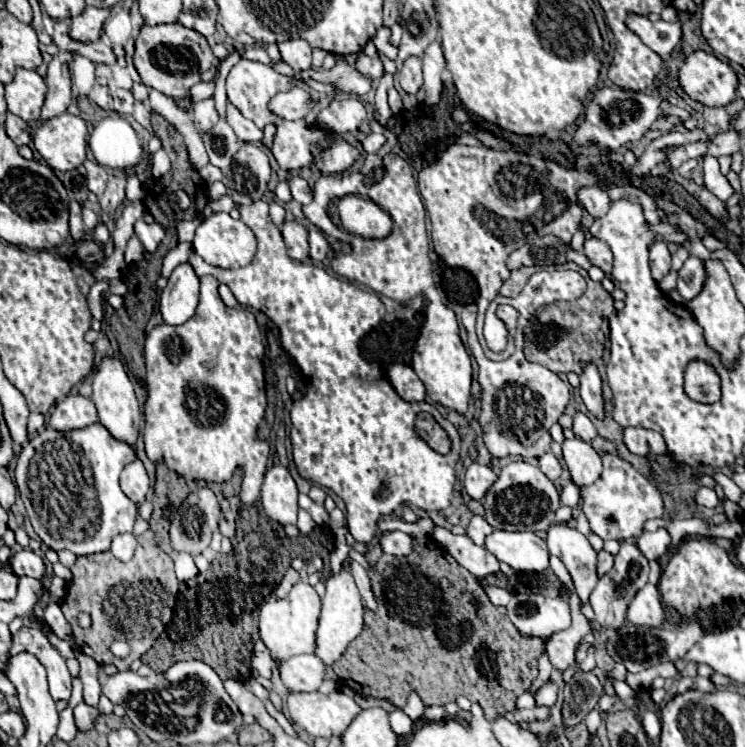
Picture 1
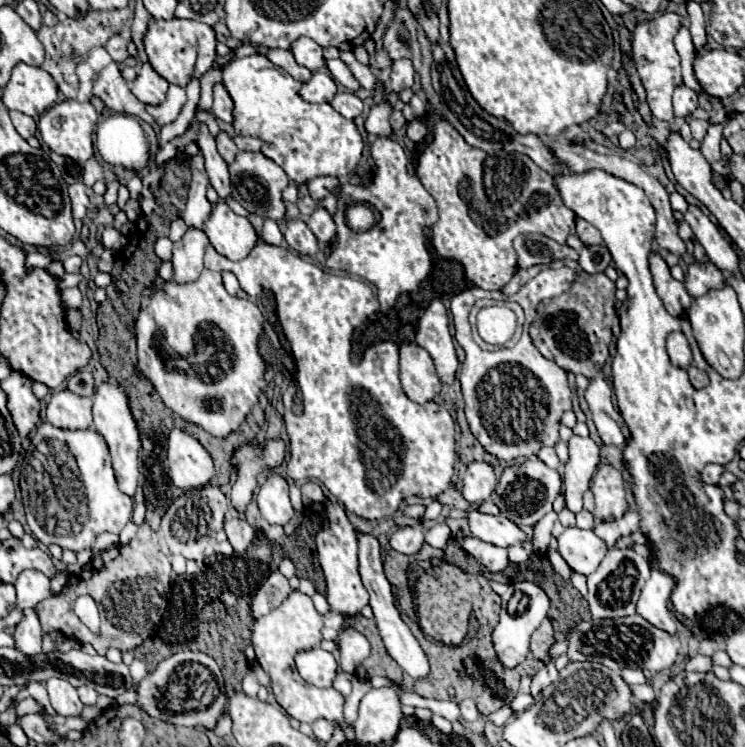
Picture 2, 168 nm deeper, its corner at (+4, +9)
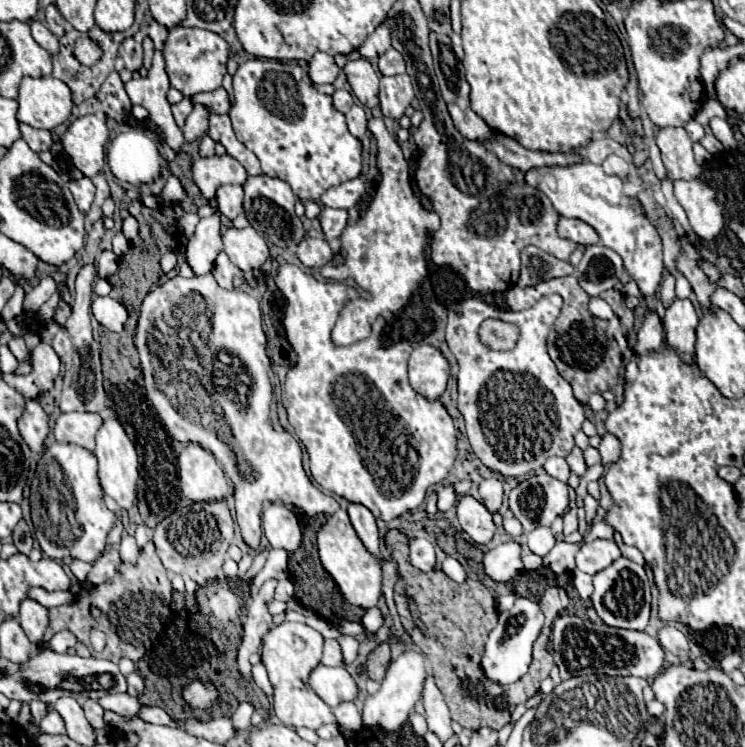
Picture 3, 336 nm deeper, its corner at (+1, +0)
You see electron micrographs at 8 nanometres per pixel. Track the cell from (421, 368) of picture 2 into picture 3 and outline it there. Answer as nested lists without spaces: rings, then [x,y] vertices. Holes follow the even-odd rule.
[[[418,345],[408,361],[408,379],[416,393],[438,399],[450,377],[450,363],[440,349],[432,345]]]

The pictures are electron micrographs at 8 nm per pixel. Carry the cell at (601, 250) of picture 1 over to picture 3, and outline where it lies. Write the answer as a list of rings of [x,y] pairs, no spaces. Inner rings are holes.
[[[560,217],[558,219],[558,235],[564,239],[570,239],[578,245],[596,245],[600,241],[598,233],[584,221],[580,219],[568,219],[568,217]]]

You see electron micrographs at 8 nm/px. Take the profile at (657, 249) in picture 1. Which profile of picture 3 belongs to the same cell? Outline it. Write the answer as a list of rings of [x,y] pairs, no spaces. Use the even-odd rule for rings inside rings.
[[[674,299],[674,303],[666,309],[662,323],[664,323],[664,333],[666,333],[666,343],[678,353],[682,363],[694,365],[698,315],[690,299]]]

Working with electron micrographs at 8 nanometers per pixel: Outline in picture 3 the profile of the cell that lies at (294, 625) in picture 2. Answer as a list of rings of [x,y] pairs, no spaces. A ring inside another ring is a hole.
[[[284,621],[264,637],[264,665],[274,685],[274,715],[288,727],[306,727],[316,731],[324,723],[336,723],[332,709],[308,687],[308,677],[322,659],[322,635],[306,623]]]

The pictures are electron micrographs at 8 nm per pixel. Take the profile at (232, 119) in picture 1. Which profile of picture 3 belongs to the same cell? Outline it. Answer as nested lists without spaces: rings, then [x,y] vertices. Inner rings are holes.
[[[218,87],[210,93],[198,93],[192,97],[192,103],[202,103],[202,105],[208,105],[212,107],[212,111],[216,113],[228,113],[230,111],[230,99],[228,99],[228,93],[224,87]]]

